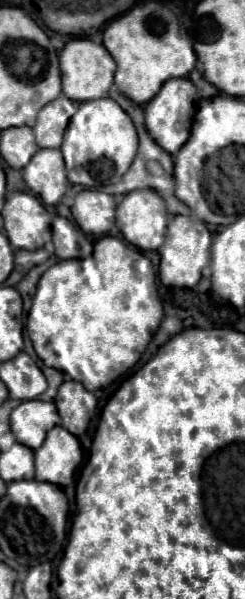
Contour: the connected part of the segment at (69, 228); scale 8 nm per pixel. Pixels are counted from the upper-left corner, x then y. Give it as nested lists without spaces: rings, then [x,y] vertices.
[[[53,218],[53,244],[59,260],[84,259],[92,254],[93,243],[67,218]]]

